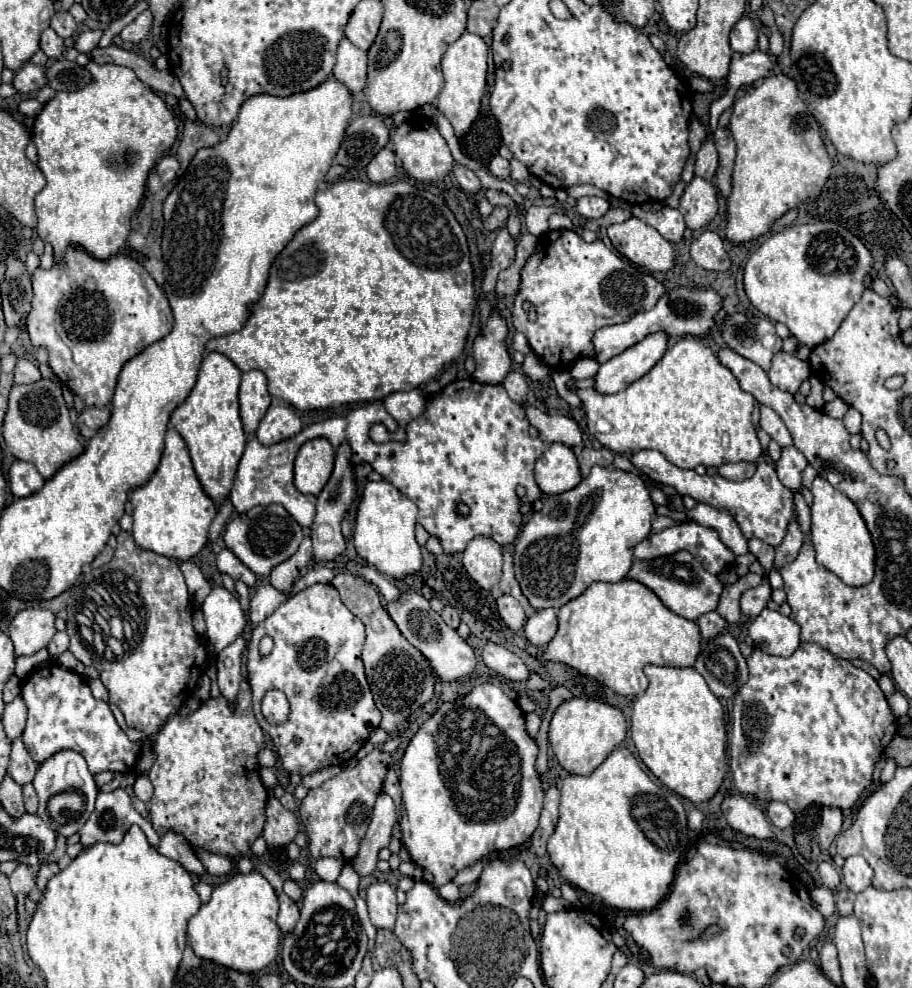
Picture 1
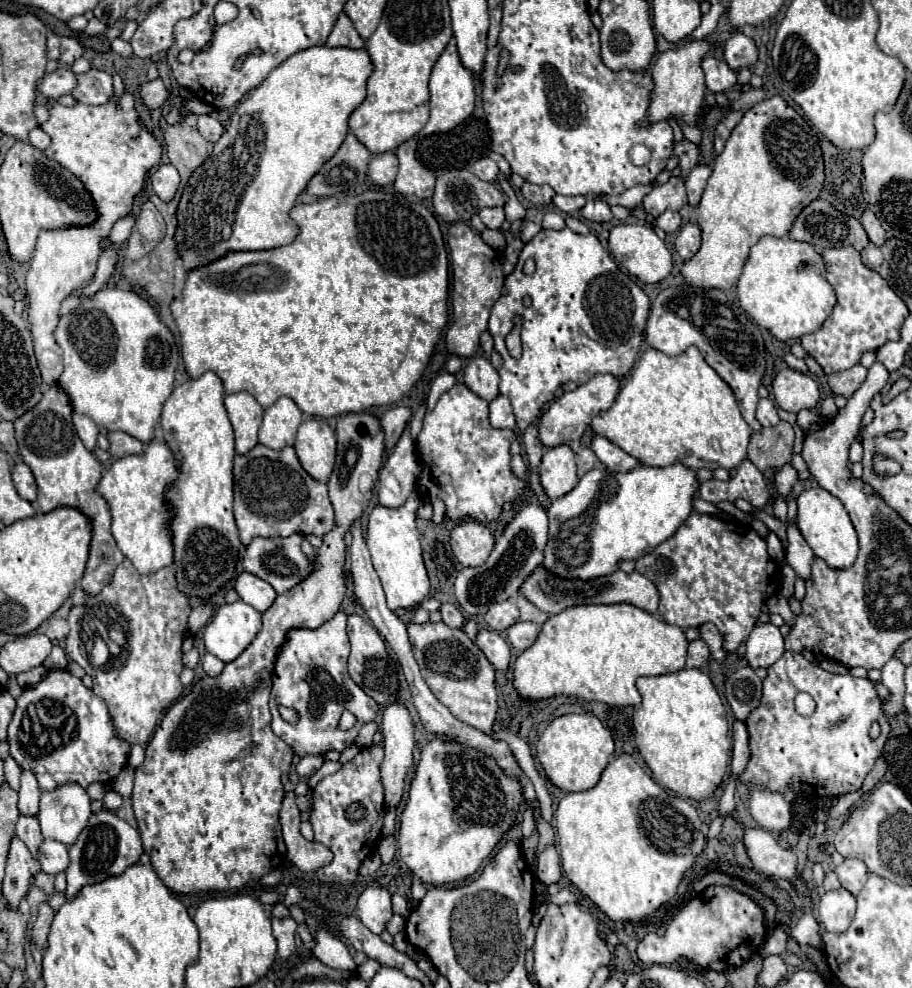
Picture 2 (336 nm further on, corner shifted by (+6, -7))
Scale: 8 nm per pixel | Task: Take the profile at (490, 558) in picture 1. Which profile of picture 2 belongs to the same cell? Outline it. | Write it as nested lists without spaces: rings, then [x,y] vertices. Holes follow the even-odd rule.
[[[465,519],[455,523],[455,527],[451,529],[451,549],[463,567],[477,567],[477,563],[485,563],[485,559],[493,551],[493,543],[495,543],[493,533],[481,521]]]

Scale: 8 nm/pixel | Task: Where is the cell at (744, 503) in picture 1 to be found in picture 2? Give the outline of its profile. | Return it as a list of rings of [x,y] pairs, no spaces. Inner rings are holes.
[[[595,435],[593,437],[591,449],[605,463],[605,467],[609,471],[631,471],[633,467],[639,467],[641,465],[635,457],[627,455],[623,449],[619,449],[615,443],[611,443],[609,439],[605,439],[601,435]]]

